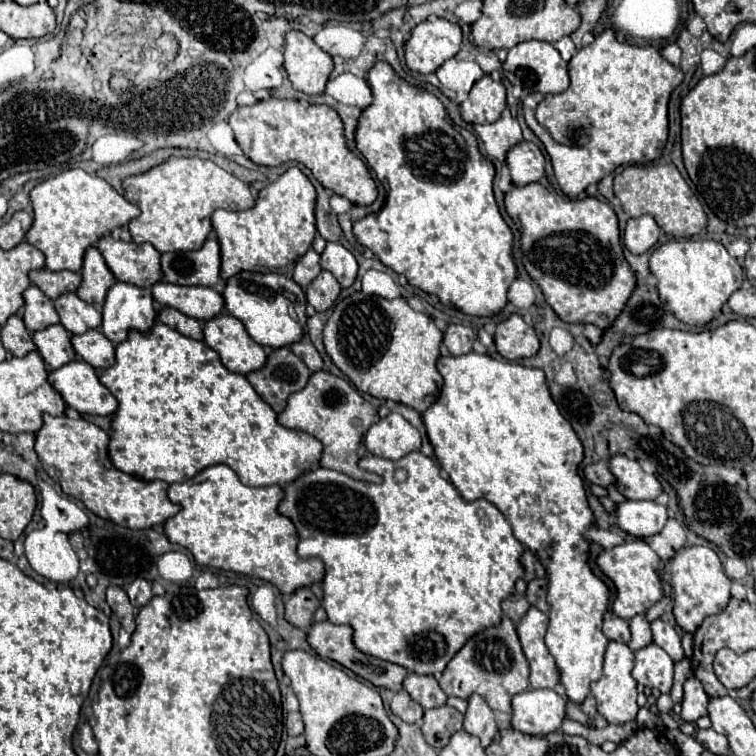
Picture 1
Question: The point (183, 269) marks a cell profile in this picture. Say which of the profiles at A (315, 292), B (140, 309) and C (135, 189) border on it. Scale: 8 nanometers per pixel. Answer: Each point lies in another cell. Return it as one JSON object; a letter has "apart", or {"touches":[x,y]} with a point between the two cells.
{"A":"apart","B":"apart","C":{"touches":[189,250]}}

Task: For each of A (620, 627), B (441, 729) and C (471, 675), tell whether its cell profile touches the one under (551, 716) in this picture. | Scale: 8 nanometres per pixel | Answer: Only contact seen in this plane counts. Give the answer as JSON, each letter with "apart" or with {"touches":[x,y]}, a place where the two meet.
{"A":"apart","B":"apart","C":{"touches":[513,696]}}

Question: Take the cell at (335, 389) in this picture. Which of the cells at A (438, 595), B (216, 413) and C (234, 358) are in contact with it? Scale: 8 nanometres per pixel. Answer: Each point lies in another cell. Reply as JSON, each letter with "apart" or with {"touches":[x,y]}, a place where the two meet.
{"A":{"touches":[357,478]},"B":{"touches":[303,432]},"C":"apart"}

